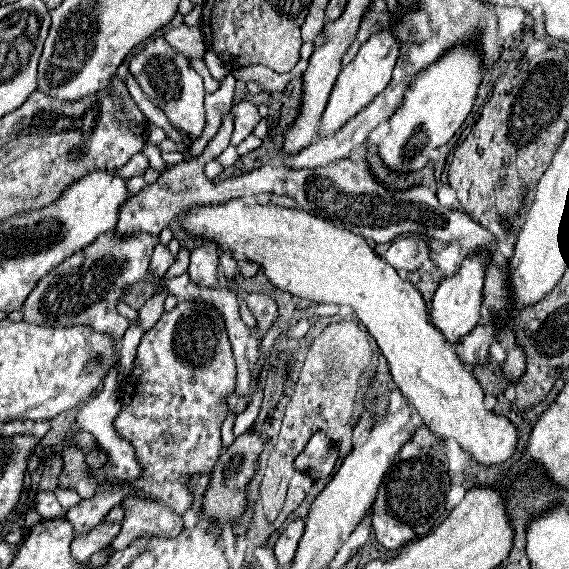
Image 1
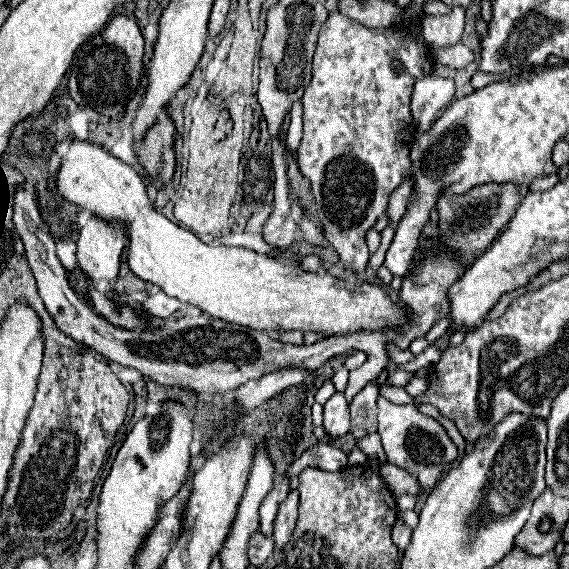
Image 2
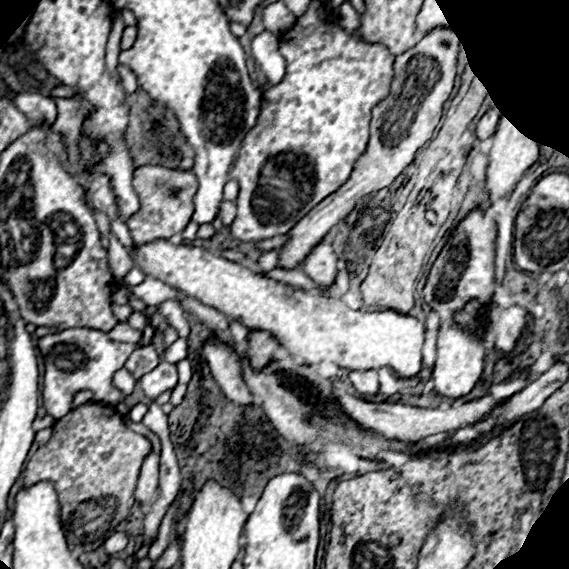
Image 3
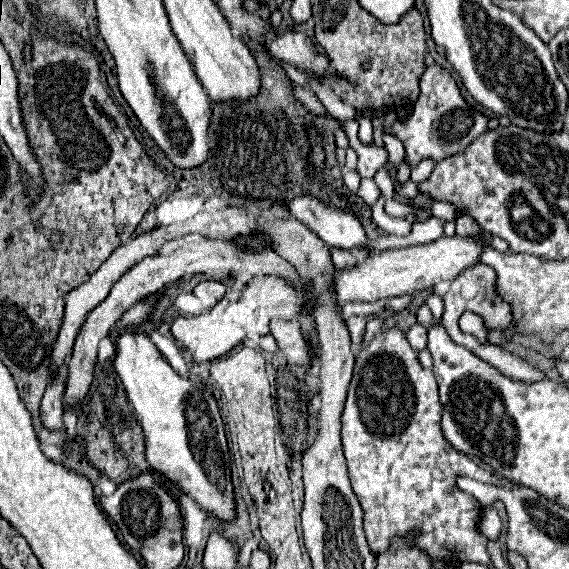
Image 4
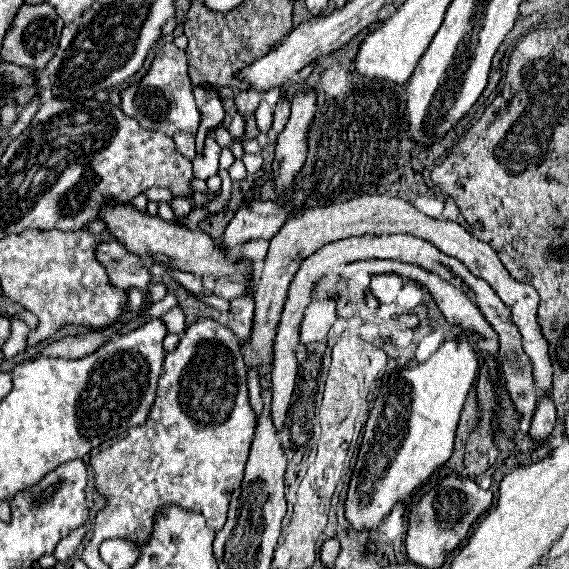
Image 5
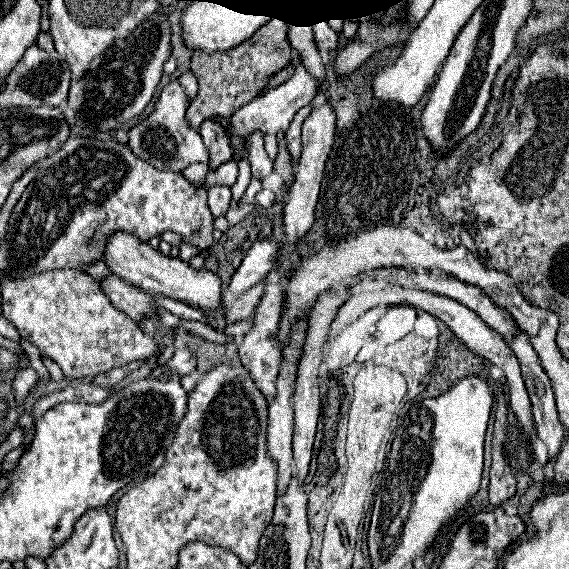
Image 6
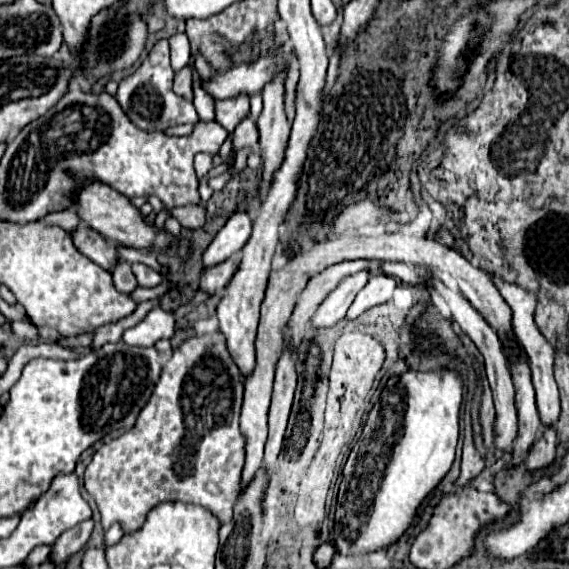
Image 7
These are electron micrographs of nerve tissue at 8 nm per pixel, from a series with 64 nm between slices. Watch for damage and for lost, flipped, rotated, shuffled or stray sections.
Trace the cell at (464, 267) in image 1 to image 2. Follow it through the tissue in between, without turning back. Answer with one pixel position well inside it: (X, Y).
(99, 242)

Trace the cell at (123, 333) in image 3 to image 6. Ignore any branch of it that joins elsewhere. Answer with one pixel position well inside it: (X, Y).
(197, 175)

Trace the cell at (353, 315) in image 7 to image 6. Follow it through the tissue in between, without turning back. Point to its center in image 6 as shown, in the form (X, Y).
(400, 321)

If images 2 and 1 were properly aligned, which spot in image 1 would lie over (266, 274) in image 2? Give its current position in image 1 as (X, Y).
(289, 270)

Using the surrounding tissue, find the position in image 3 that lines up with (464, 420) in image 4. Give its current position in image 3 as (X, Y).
(237, 115)

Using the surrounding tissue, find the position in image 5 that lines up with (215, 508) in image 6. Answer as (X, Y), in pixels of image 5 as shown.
(188, 469)

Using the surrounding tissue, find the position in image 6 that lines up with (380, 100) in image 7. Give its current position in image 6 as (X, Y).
(390, 130)

